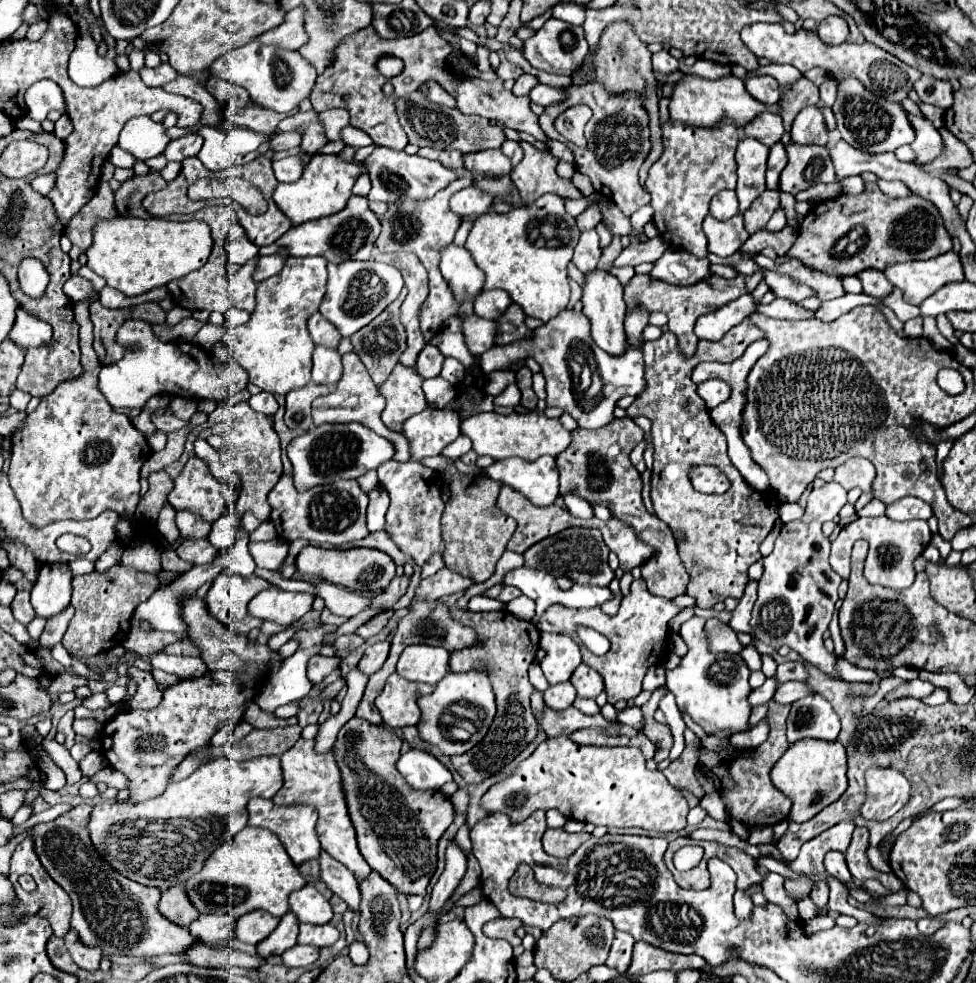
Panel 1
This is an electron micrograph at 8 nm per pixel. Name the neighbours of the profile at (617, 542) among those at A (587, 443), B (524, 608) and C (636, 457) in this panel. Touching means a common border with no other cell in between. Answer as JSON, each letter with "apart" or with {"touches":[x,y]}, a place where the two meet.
{"A":{"touches":[638,537]},"B":"apart","C":"apart"}

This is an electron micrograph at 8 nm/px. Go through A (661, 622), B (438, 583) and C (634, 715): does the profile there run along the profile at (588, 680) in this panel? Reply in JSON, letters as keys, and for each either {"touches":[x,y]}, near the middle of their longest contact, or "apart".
{"A":{"touches":[597,672]},"B":"apart","C":"apart"}

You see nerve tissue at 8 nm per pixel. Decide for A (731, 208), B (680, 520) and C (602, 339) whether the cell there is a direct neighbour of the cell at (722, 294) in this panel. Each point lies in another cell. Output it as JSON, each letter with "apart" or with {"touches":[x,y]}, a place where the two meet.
{"A":"apart","B":{"touches":[680,350]},"C":{"touches":[624,299]}}

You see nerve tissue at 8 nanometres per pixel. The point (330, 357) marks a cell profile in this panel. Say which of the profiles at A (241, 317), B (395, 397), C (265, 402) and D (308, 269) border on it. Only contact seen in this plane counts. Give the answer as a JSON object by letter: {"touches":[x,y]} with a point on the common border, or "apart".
{"A":"apart","B":"apart","C":"apart","D":{"touches":[310,373]}}

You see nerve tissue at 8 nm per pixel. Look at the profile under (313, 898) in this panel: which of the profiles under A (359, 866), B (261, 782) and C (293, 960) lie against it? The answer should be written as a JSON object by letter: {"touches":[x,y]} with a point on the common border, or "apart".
{"A":"apart","B":"apart","C":"apart"}

